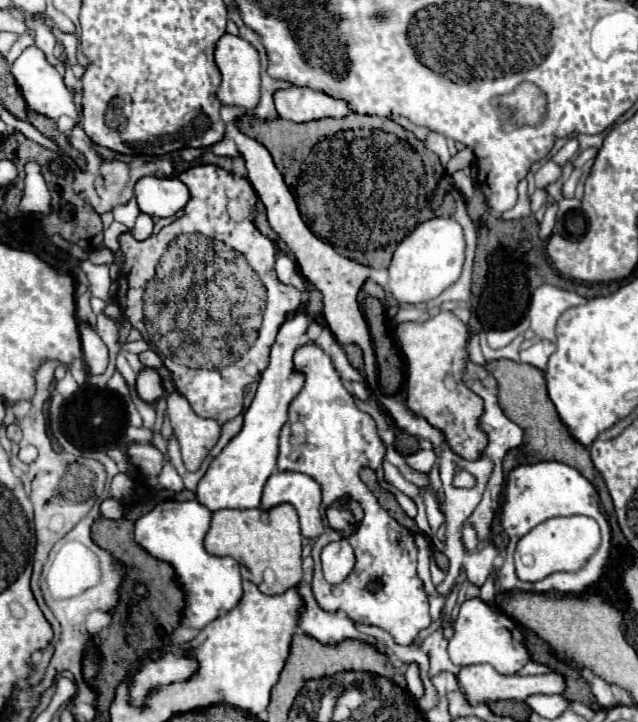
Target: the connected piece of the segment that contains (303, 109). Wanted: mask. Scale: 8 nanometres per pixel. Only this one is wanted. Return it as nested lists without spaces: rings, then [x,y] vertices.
[[[296,85],[278,89],[274,93],[274,105],[282,119],[294,123],[316,121],[324,117],[346,117],[350,113],[350,107],[344,99],[336,99],[322,91]]]

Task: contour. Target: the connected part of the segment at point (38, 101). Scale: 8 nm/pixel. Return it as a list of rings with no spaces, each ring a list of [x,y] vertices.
[[[36,45],[24,49],[24,53],[12,63],[12,75],[18,83],[18,87],[22,89],[22,95],[24,95],[30,109],[34,109],[46,117],[52,117],[52,119],[56,119],[60,115],[68,115],[74,121],[80,119],[80,111],[74,105],[72,91],[64,85],[62,75],[56,71],[54,65],[50,65],[46,61],[46,55]]]

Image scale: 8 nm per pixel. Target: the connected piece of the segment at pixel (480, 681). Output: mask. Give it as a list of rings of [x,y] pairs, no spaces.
[[[468,665],[460,671],[460,685],[464,687],[464,693],[472,703],[480,701],[500,701],[500,699],[520,699],[524,701],[530,695],[536,693],[564,693],[566,681],[560,673],[546,673],[546,675],[534,675],[534,677],[520,677],[520,675],[498,675],[490,665]]]

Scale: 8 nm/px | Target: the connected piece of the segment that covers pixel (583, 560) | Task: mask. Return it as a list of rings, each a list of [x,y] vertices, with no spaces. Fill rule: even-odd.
[[[582,515],[548,519],[518,541],[518,547],[514,551],[516,575],[520,581],[536,583],[558,571],[576,573],[588,563],[588,559],[598,551],[598,547],[600,547],[600,527],[594,519]]]

